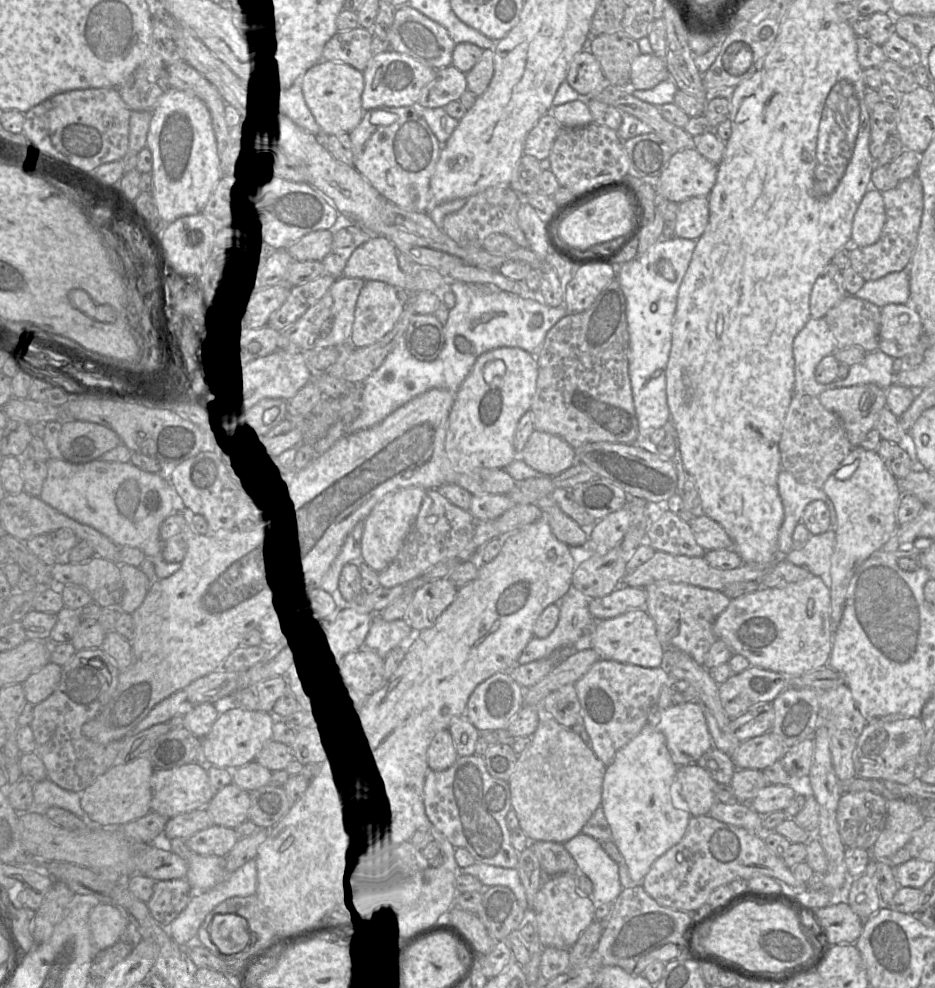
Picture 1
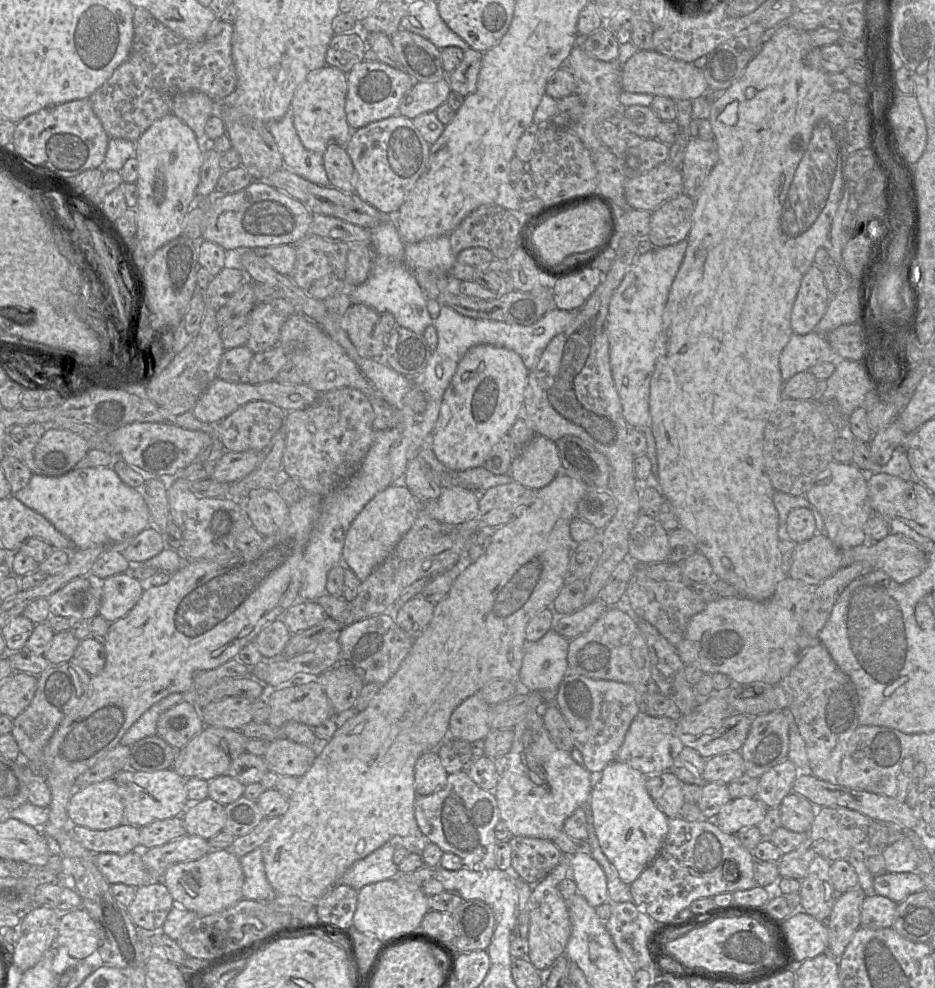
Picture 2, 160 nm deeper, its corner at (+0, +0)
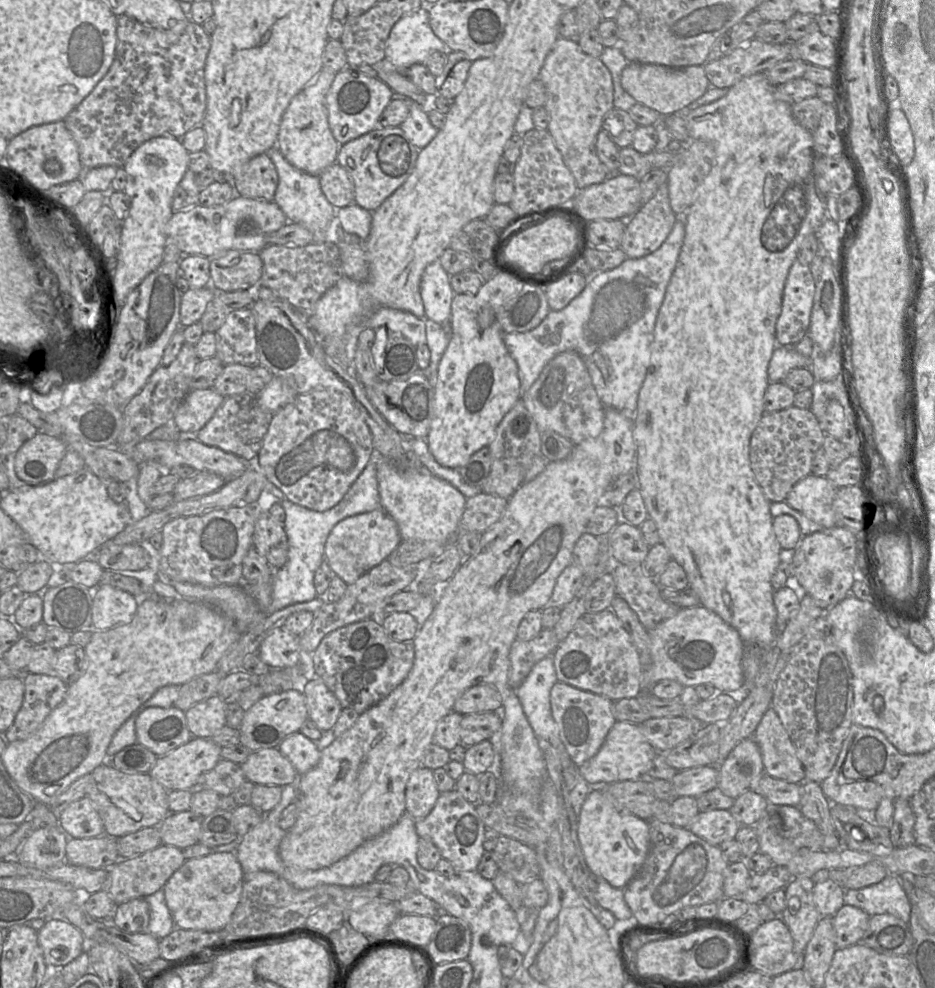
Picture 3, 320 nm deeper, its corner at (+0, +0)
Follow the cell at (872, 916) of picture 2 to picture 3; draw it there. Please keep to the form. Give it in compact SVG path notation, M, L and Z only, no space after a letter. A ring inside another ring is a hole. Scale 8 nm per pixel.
M843 905L832 916L837 949L857 944L867 930L869 918L860 908Z

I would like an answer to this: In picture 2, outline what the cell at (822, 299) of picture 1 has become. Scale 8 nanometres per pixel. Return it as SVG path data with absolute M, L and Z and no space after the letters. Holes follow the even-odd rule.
M812 264L804 274L791 312L795 334L813 331L826 312L831 295L822 270Z

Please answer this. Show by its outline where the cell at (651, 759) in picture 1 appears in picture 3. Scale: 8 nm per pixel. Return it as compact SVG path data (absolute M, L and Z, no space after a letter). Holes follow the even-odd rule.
M602 790L592 791L585 799L578 819L578 839L586 865L593 876L604 878L611 886L624 889L642 867L649 848L649 822L619 811Z

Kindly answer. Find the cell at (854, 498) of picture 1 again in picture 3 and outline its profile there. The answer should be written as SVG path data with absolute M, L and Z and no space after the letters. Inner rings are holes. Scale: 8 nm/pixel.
M809 474L793 486L785 502L828 529L836 526L833 501L837 489L826 476Z

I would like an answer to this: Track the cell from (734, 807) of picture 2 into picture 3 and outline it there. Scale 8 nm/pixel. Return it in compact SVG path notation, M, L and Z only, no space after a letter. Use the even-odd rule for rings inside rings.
M724 809L700 812L685 828L709 844L719 846L734 839L741 826L729 810Z

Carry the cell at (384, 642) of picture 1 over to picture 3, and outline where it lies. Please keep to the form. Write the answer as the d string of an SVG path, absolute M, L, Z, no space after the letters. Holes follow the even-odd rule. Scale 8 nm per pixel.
M371 617L329 633L311 654L311 661L315 677L322 679L342 708L352 708L362 714L406 679L413 666L414 648L412 641L391 639L381 624L381 617Z

